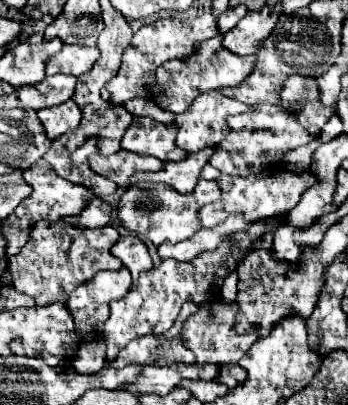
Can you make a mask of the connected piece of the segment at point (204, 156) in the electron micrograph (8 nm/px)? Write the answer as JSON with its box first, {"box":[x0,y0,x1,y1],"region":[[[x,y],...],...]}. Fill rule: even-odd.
{"box":[130,147,214,193],"region":[[[206,147],[198,153],[192,153],[188,155],[184,161],[180,163],[166,163],[164,169],[160,169],[158,173],[136,173],[132,179],[130,179],[130,185],[134,185],[136,181],[140,179],[148,179],[148,181],[156,181],[156,183],[168,183],[172,187],[178,185],[178,191],[180,193],[192,193],[192,185],[198,181],[198,173],[202,171],[202,167],[210,161],[214,149]],[[184,183],[184,185],[182,185]],[[188,185],[188,187],[186,187]]]}

